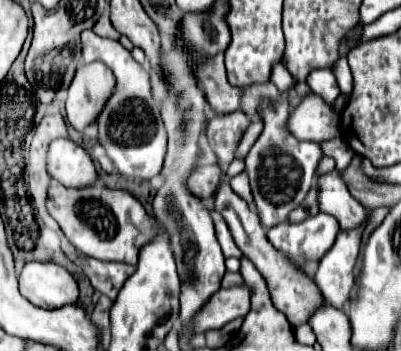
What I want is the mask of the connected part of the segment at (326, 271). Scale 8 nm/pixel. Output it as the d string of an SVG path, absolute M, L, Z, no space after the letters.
M365 219L359 227L349 229L349 231L341 231L339 237L335 239L335 245L327 251L327 257L323 257L323 261L319 261L319 267L313 275L315 285L319 287L323 299L341 309L353 289L355 277L353 277L353 269L355 269L355 257L359 257L359 249L361 249L361 235L367 227Z

